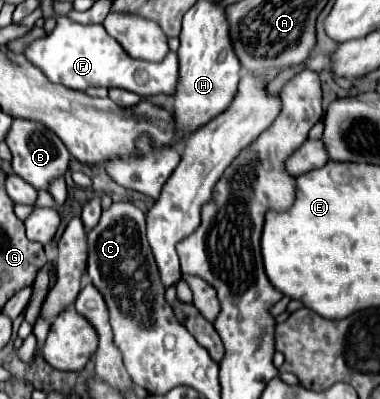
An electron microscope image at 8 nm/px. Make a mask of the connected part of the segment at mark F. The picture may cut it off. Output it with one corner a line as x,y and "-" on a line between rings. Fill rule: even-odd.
59,17
57,27
41,37
31,41
23,53
51,83
61,83
71,89
85,91
89,87
121,87
139,93
141,97
155,95
173,95
179,83
179,65
173,51
159,65
147,61
131,59
119,49
119,43
107,35
103,25
81,25
69,17

